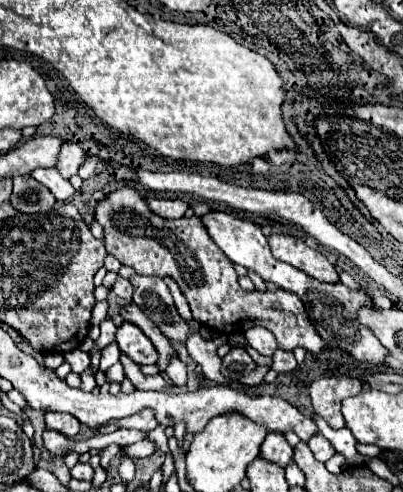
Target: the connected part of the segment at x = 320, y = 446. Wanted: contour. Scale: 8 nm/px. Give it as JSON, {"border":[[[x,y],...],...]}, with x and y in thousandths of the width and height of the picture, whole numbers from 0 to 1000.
{"border":[[[782,882],[782,886],[772,886],[772,894],[762,898],[767,902],[767,911],[772,911],[772,919],[782,923],[782,931],[792,935],[792,939],[811,939],[826,923],[831,923],[831,911],[816,902],[816,894],[801,886],[801,882]]]}

